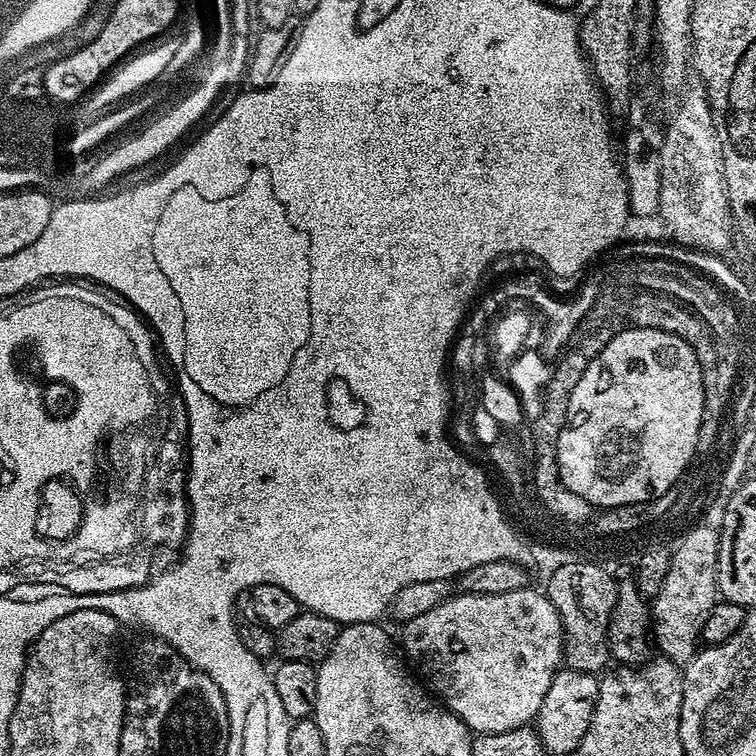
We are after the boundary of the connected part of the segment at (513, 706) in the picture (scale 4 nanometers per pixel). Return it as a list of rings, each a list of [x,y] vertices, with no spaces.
[[[519,588],[510,594],[456,594],[403,625],[403,655],[420,667],[419,675],[428,679],[427,687],[439,697],[443,707],[473,733],[491,734],[531,725],[540,713],[542,698],[546,698],[554,674],[561,667],[564,627],[560,615],[547,595],[535,592],[534,588]]]

